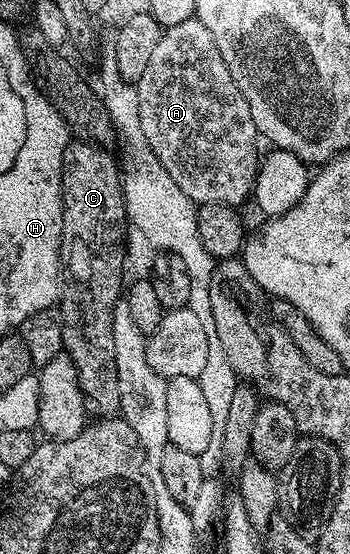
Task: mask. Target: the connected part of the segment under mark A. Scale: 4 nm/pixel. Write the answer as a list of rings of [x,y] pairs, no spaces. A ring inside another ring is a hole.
[[[196,17],[165,29],[145,73],[136,85],[142,134],[182,194],[186,194],[197,205],[216,203],[241,207],[240,204],[251,197],[256,184],[260,135],[251,117],[249,103],[238,89],[210,30]]]

